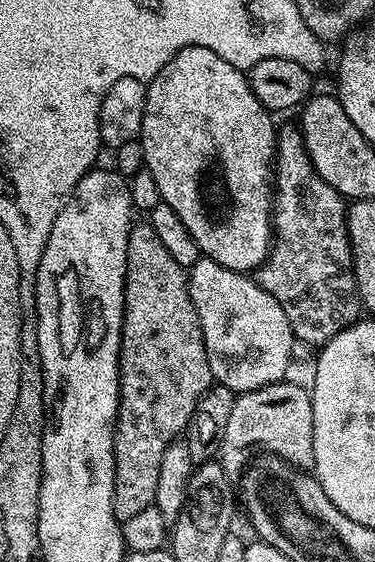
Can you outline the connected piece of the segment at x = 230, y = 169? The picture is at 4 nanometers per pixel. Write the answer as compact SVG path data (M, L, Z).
M186 47L181 49L177 54L168 61L161 69L161 73L157 73L157 77L153 77L146 84L147 99L144 101L143 120L140 125L140 133L138 135L139 144L143 146L143 161L145 169L149 173L153 173L153 181L157 181L157 189L162 202L169 205L169 209L173 209L173 213L177 213L177 217L181 217L181 225L185 225L185 229L189 229L189 237L193 237L193 241L197 241L200 252L206 258L217 261L217 265L221 265L225 269L233 269L234 271L242 271L244 273L254 272L264 261L267 260L271 253L271 244L273 242L273 164L275 161L275 140L277 138L277 123L274 123L272 112L265 109L265 105L261 105L261 101L257 101L257 97L251 88L251 80L240 68L229 65L229 61L224 61L222 57L217 57L217 53L213 53L213 49L208 47Z

